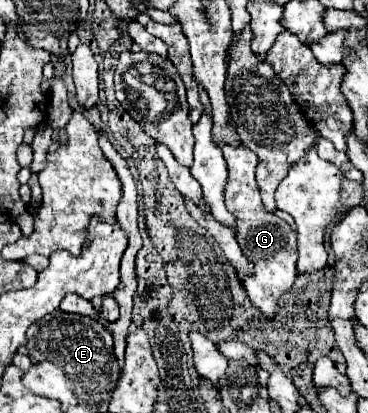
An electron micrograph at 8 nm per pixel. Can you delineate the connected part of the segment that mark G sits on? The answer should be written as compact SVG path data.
M222 146L222 154L228 162L228 184L226 184L226 208L236 214L238 218L238 244L246 258L254 264L254 276L250 280L244 280L244 288L248 292L248 298L252 304L268 318L272 320L276 310L278 310L278 300L292 288L298 270L296 270L296 260L298 260L298 248L296 248L296 232L280 220L276 214L266 212L258 184L254 178L258 156L250 152L246 146Z

